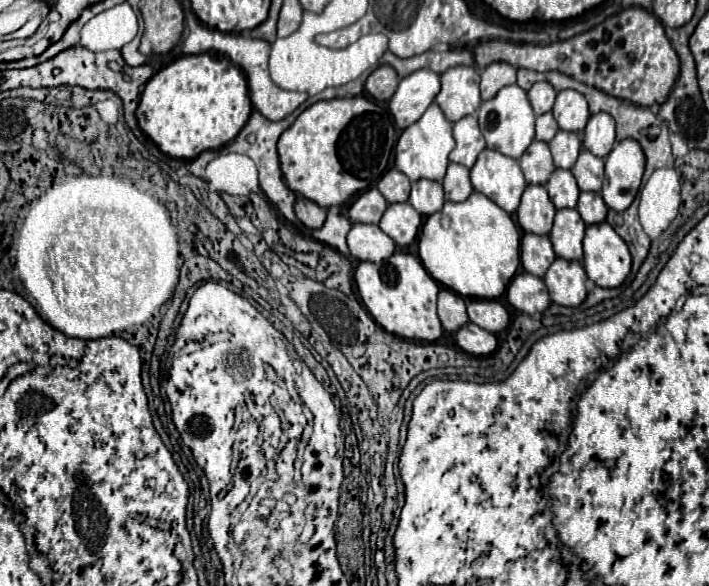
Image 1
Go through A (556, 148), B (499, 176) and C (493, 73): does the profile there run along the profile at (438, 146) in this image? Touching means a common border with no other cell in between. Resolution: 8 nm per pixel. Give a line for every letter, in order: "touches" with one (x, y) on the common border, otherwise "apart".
A: apart
B: apart
C: apart

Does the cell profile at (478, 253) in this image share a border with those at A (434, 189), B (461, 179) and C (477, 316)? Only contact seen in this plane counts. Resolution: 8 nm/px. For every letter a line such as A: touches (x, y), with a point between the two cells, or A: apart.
A: touches (436, 211)
B: touches (460, 200)
C: touches (482, 298)

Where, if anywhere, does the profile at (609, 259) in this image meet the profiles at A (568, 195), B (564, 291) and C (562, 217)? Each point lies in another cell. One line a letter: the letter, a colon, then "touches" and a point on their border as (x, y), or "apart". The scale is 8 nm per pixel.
A: apart
B: touches (585, 272)
C: touches (582, 244)

